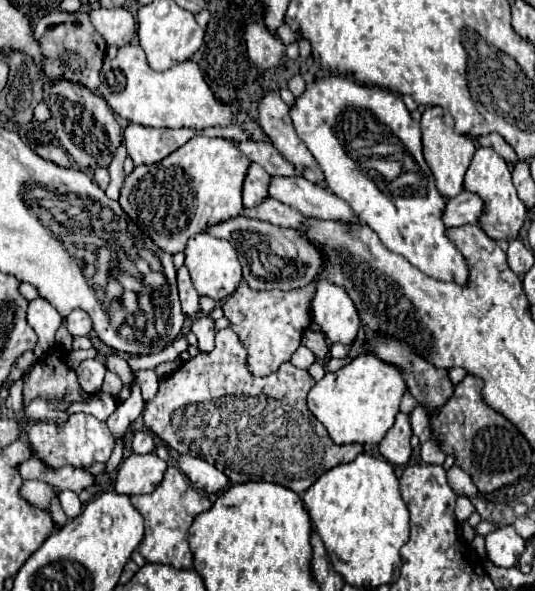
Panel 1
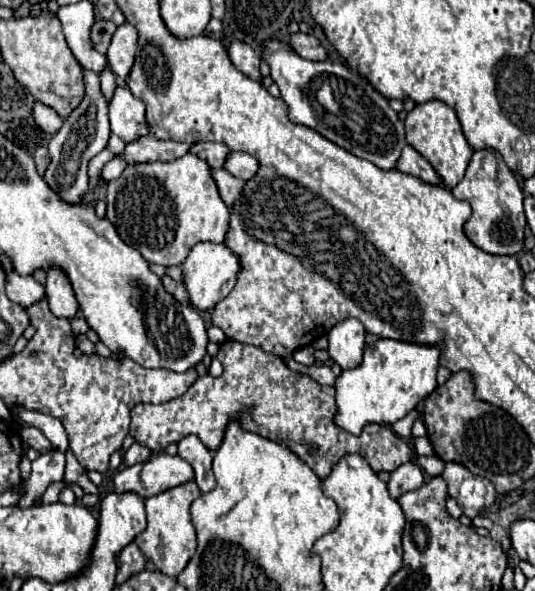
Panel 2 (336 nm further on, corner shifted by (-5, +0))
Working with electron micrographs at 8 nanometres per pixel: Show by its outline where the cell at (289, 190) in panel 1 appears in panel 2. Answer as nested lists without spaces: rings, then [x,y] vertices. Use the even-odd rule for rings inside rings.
[[[230,152],[228,162],[224,162],[224,170],[240,180],[250,180],[258,170],[258,160],[244,152]]]

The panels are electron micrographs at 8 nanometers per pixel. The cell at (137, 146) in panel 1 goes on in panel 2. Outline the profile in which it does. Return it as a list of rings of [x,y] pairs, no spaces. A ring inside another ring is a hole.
[[[116,86],[108,110],[112,132],[124,142],[132,142],[138,136],[148,134],[144,108],[144,102],[134,98],[126,86]]]

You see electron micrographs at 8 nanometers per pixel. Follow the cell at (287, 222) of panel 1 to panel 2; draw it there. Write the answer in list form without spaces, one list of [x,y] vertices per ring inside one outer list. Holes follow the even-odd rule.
[[[212,170],[212,178],[218,186],[218,194],[220,194],[222,202],[226,206],[232,206],[234,200],[240,196],[244,182],[240,182],[238,178],[232,178],[232,174],[228,174],[226,170]]]

